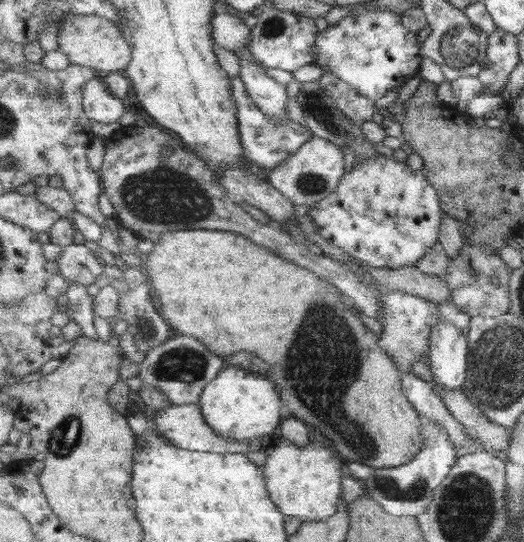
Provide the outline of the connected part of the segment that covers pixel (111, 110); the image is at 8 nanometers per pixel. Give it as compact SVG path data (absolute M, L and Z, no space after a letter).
M100 77L89 80L85 86L85 100L83 107L86 115L98 123L119 123L126 115L126 106L122 99L114 96Z

